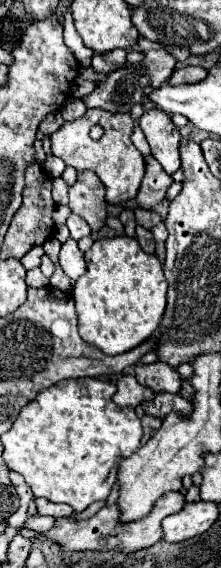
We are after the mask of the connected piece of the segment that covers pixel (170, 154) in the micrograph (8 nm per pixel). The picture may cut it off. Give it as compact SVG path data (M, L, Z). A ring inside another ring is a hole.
M160 110L144 112L140 118L140 128L144 130L146 140L152 148L152 156L168 174L174 174L180 168L180 130L174 126L170 116Z

